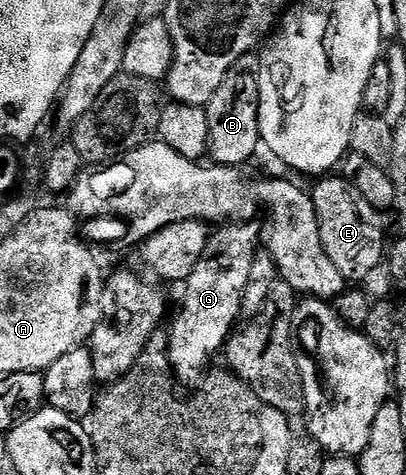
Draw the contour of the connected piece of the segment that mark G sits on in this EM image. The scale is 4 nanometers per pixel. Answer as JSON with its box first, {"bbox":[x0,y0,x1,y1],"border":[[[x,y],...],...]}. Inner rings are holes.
{"bbox":[167,220,262,386],"border":[[[259,220],[224,223],[217,229],[220,230],[217,233],[215,230],[209,236],[198,267],[194,267],[194,271],[190,271],[190,275],[182,282],[184,298],[180,301],[176,322],[172,329],[167,330],[168,358],[181,386],[191,381],[199,382],[209,368],[208,360],[227,345],[234,326],[241,320],[242,295],[250,279],[250,266],[262,245],[262,225]]]}

